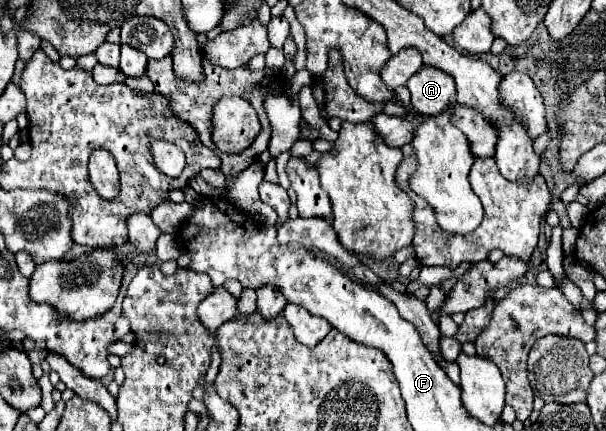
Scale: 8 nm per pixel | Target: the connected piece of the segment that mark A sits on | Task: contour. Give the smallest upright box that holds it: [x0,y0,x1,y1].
[407,66,455,116]

